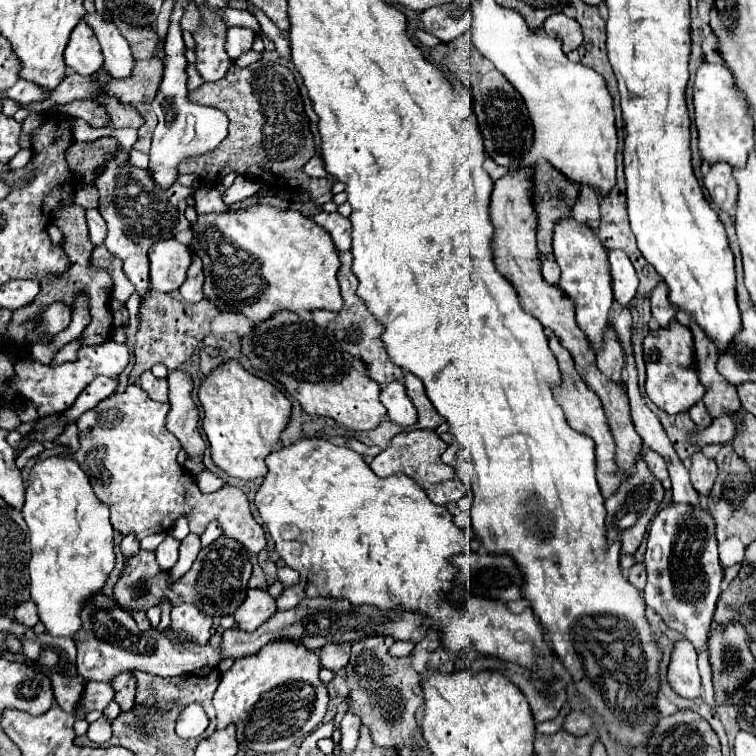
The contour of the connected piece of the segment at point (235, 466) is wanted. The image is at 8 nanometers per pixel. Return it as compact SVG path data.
M229 360L205 378L199 388L199 402L205 410L203 430L211 444L213 462L233 478L265 478L265 458L287 428L291 400L269 380L253 376L237 360Z

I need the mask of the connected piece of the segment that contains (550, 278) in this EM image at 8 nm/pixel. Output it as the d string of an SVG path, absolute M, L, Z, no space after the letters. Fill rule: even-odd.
M541 256L541 272L543 272L543 278L549 284L557 284L559 278L561 278L561 270L559 270L557 262L551 262L551 260L547 260L543 256Z

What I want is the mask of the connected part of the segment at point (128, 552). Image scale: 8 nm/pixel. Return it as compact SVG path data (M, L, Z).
M135 534L123 536L123 540L121 540L121 550L123 550L123 556L125 556L125 558L129 558L129 556L133 556L133 554L139 552L139 542L137 542Z

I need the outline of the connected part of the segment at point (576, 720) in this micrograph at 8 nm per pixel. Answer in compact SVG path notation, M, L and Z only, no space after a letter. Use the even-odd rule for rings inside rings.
M571 710L569 716L565 718L563 730L571 732L573 736L585 736L589 730L593 730L593 718L589 714L585 714L585 712Z

